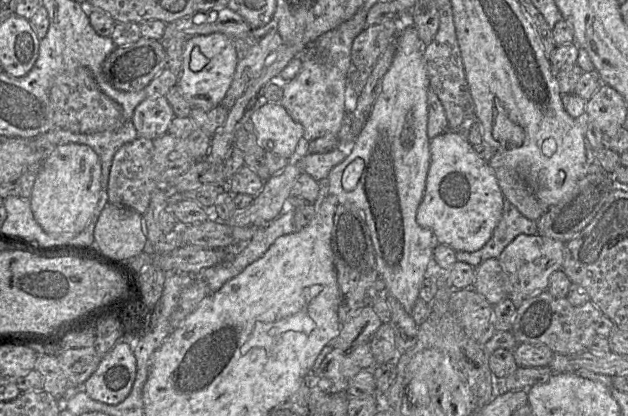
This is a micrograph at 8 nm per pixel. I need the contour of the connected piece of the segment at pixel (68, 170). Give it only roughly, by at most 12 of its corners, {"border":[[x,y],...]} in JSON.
{"border":[[56,146],[29,197],[50,234],[79,233],[98,203],[92,148]]}

